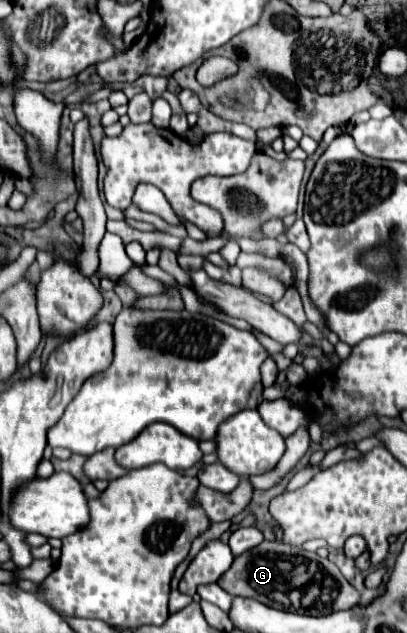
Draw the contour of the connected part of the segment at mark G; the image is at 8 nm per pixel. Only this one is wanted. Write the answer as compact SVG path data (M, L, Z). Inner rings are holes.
M262 541L256 549L248 549L248 553L234 557L232 567L218 583L234 597L250 597L268 607L304 615L326 615L360 605L358 591L344 579L330 559L280 541Z

